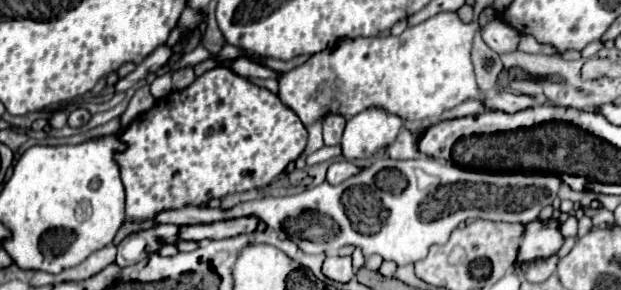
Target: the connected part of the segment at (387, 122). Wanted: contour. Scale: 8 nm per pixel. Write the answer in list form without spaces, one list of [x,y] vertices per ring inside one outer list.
[[[368,107],[354,115],[342,135],[342,155],[352,159],[372,157],[378,149],[388,147],[402,127],[402,119],[380,109]]]

